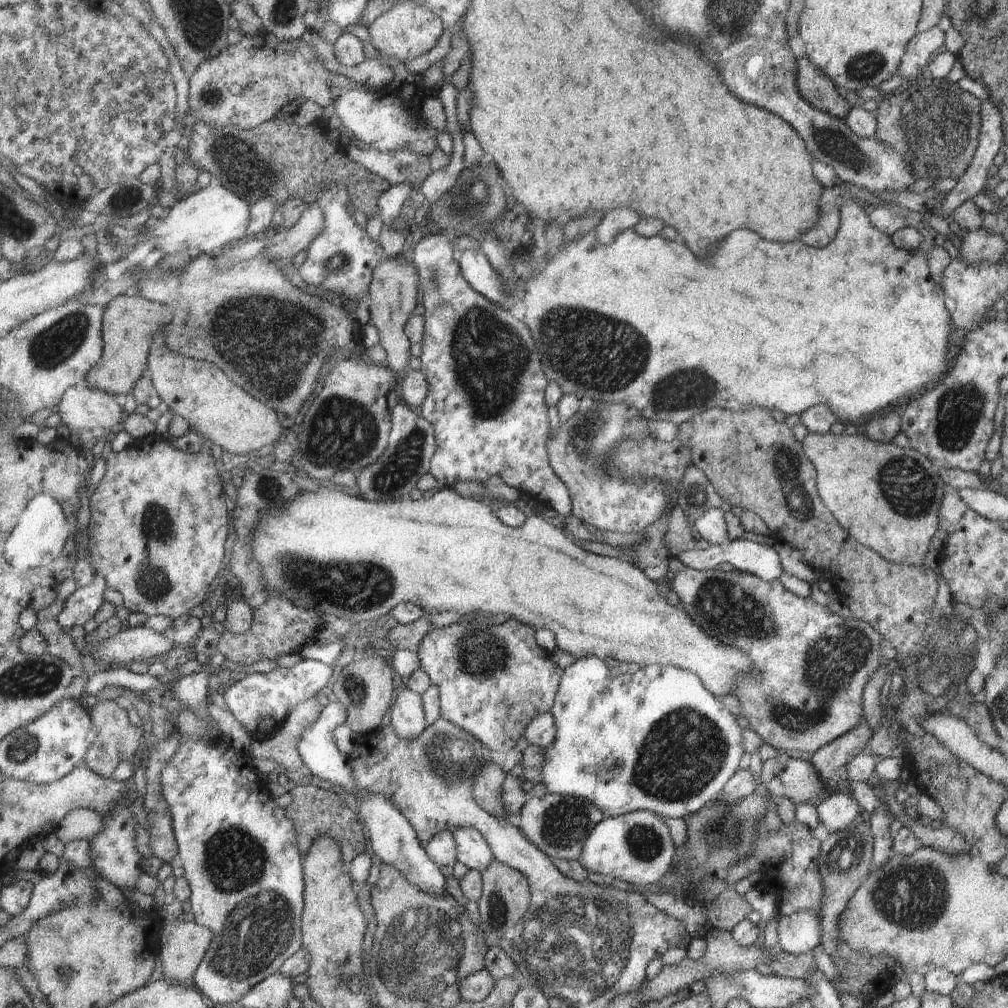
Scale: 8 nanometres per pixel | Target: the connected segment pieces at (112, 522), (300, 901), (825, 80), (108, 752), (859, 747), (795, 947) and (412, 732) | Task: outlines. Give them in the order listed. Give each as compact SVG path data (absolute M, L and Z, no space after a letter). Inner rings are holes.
M153 434L153 436L143 439L133 440L129 446L121 452L115 452L107 443L101 452L105 458L106 473L103 482L99 484L97 490L93 492L90 498L90 523L89 536L89 560L95 566L97 574L103 574L107 580L107 585L118 591L123 597L123 605L127 610L132 612L141 612L148 617L161 615L170 617L172 620L179 619L185 615L189 615L189 610L194 610L202 605L202 601L207 598L209 592L209 578L215 578L215 574L219 572L219 568L223 566L225 554L227 554L227 530L229 530L229 520L227 520L227 498L221 486L221 476L215 464L215 458L211 454L203 454L203 452L195 454L187 454L183 450L177 450L169 444L169 438Z
M180 736L180 750L172 761L169 762L169 765L161 770L161 786L163 788L162 794L165 796L165 800L167 800L167 806L171 808L171 813L173 814L173 825L180 850L179 857L184 868L184 877L187 878L191 888L190 903L194 922L205 926L205 928L209 928L213 932L213 942L211 942L209 950L205 952L203 962L197 968L194 984L208 998L212 1005L236 1006L241 998L245 998L251 992L253 986L256 986L259 982L265 980L265 978L279 973L281 966L285 964L285 960L291 958L293 954L297 954L303 948L301 924L303 922L305 907L305 863L303 860L303 852L297 846L295 824L285 816L285 809L281 808L271 798L265 784L257 776L254 764L247 766L247 768L237 766L237 762L235 762L235 748L225 748L223 745L223 741L220 744L214 744L205 740L196 740L191 736Z
M795 58L795 86L799 96L813 108L826 112L835 118L844 119L849 105L842 98L830 82L830 79L813 64L809 63L807 58Z
M107 700L99 702L91 710L91 718L97 724L97 740L93 742L91 750L85 756L84 764L103 778L111 778L113 772L119 768L119 764L124 761L132 761L137 756L137 750L141 748L141 737L147 736L146 729L137 728L131 720L127 710L116 704L116 701Z
M861 716L858 726L813 752L809 764L815 770L816 776L819 776L819 780L829 788L837 786L839 782L848 782L845 766L851 758L865 752L872 734Z
M801 910L779 918L775 930L778 948L791 956L809 953L814 946L819 946L819 927L820 917L815 912L811 912L811 910Z
M408 688L399 693L391 718L391 726L401 739L418 738L429 726L424 698Z

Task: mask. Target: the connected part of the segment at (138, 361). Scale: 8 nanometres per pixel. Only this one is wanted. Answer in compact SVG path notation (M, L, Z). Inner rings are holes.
M129 291L113 298L104 309L103 342L104 357L85 378L86 386L103 390L115 396L131 395L133 388L147 374L150 353L153 351L155 334L165 330L173 320L173 312L157 302L147 300L145 296Z

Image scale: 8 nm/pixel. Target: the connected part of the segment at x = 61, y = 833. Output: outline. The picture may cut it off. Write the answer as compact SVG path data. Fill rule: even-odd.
M80 809L61 820L61 824L54 834L64 845L75 839L91 842L97 834L101 834L103 826L105 826L104 816L99 812Z

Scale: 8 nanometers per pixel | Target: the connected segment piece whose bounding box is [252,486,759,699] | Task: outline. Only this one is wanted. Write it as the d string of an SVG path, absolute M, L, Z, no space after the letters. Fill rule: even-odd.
M319 486L315 492L304 491L295 501L288 503L283 509L272 509L257 526L258 532L252 539L252 554L264 570L266 585L270 591L276 591L300 607L310 609L313 607L324 616L331 619L340 618L353 624L380 620L382 617L391 615L391 612L402 603L414 603L421 607L426 614L437 614L440 612L454 611L462 616L469 614L493 615L497 619L515 619L522 624L531 626L535 630L548 629L555 634L555 641L558 648L565 653L572 655L575 660L596 657L607 661L609 658L619 662L647 667L652 665L672 665L681 669L692 671L708 691L711 691L716 698L723 698L725 695L733 695L735 684L742 677L759 678L756 668L751 666L749 654L735 648L733 644L723 644L721 640L709 636L682 607L669 604L666 598L659 594L659 586L645 575L632 562L625 559L608 558L597 552L587 552L579 548L575 542L571 542L566 536L567 533L561 528L555 528L548 519L536 512L530 512L525 525L520 528L512 528L501 523L501 520L493 513L493 510L473 498L461 498L451 488L441 488L434 492L433 496L418 501L410 498L396 502L376 502L363 499L361 496L353 497Z

